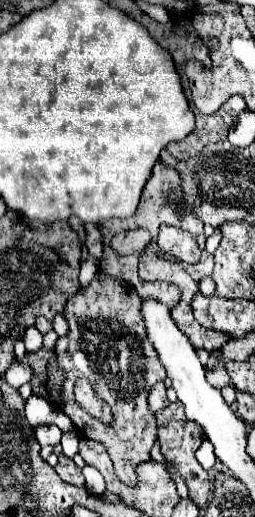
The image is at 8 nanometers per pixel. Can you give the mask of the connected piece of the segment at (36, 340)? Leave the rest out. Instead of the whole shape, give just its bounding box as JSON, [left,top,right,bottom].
[23,327,43,353]

